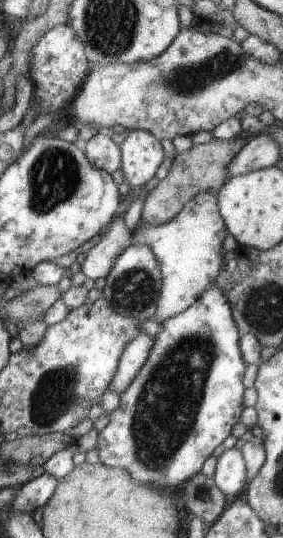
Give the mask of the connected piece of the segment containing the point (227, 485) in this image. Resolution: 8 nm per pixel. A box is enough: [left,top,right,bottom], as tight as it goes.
[212,445,247,496]

